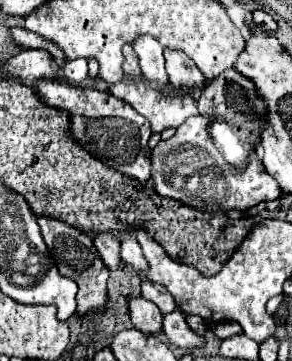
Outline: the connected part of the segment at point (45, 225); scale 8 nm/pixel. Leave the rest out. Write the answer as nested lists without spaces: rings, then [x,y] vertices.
[[[40,216],[38,218],[38,224],[42,228],[42,236],[44,236],[44,242],[60,270],[62,276],[68,276],[68,278],[74,278],[74,282],[78,284],[78,316],[84,316],[88,314],[90,310],[102,306],[106,302],[106,280],[108,280],[108,268],[104,266],[92,238],[88,234],[84,234],[82,230],[62,222],[62,220],[54,220],[54,218],[48,218],[48,216]]]

